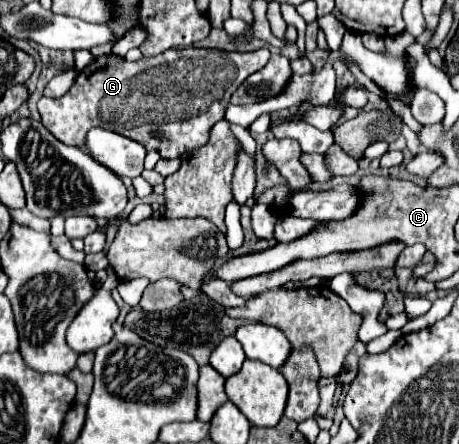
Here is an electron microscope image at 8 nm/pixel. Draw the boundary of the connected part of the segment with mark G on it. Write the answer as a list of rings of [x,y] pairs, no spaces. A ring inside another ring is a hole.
[[[168,49],[156,57],[142,57],[138,61],[126,61],[118,55],[106,55],[94,59],[86,69],[82,69],[74,85],[58,99],[42,97],[38,101],[38,111],[42,115],[42,125],[62,143],[84,147],[86,133],[94,127],[116,131],[128,139],[142,143],[148,151],[158,151],[164,159],[176,159],[190,149],[198,149],[208,141],[210,129],[222,119],[232,93],[240,83],[262,69],[270,59],[268,49],[258,49],[254,53],[226,53],[218,49]]]

